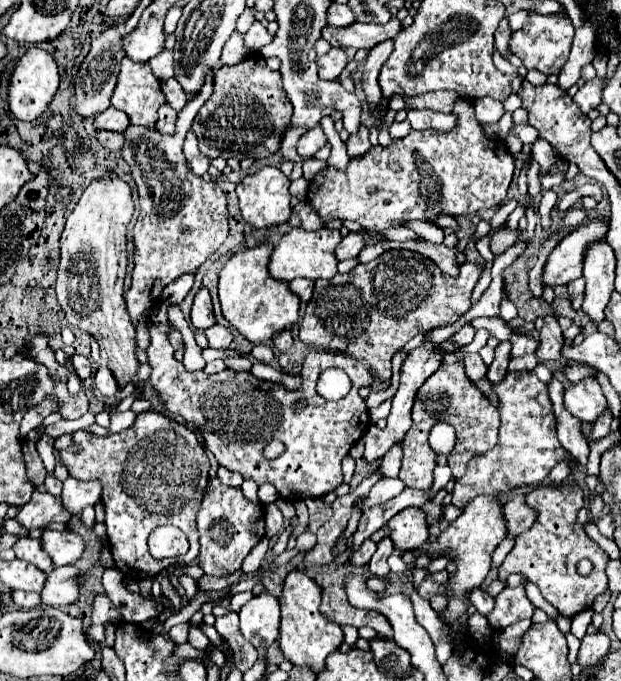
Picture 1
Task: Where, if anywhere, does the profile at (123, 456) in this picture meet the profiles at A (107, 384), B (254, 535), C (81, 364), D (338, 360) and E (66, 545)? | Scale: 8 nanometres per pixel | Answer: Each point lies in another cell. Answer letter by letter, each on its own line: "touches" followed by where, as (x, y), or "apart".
A: apart
B: touches (196, 520)
C: apart
D: touches (195, 434)
E: apart

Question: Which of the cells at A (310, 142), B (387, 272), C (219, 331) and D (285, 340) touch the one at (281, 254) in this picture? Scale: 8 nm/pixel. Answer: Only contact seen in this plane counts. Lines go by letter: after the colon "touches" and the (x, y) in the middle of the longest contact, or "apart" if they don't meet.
A: apart
B: touches (325, 278)
C: apart
D: apart

